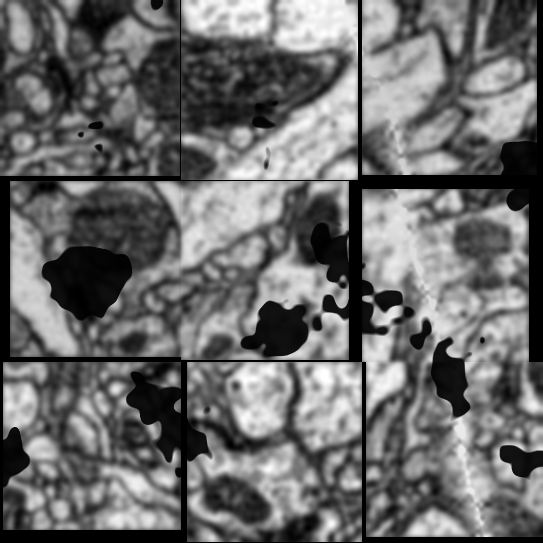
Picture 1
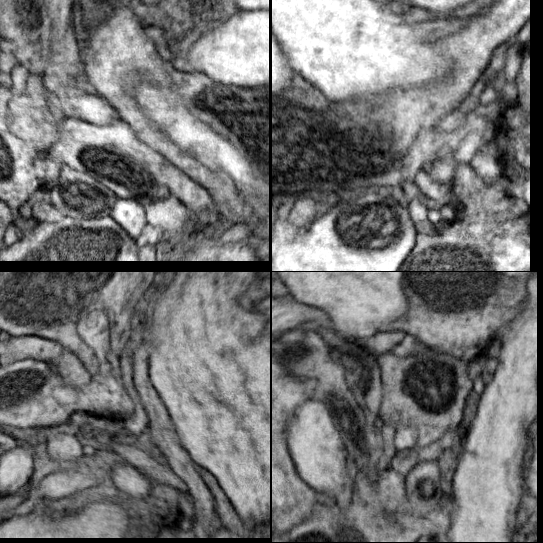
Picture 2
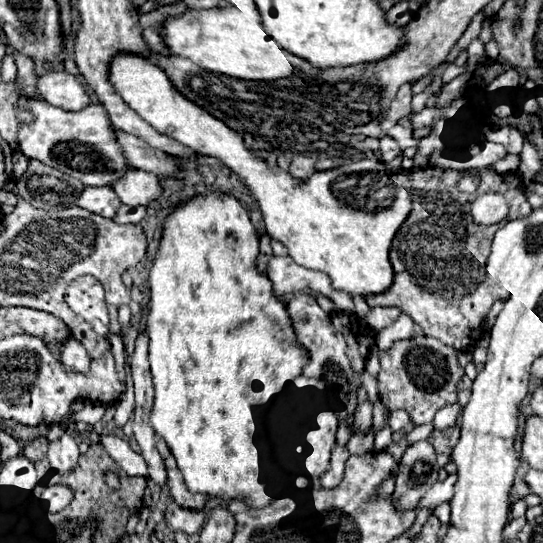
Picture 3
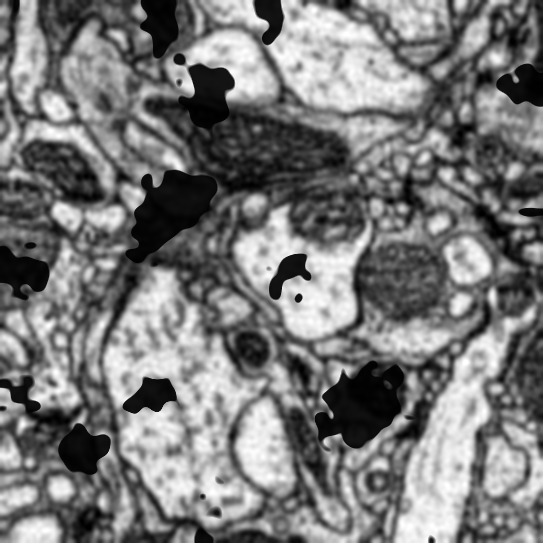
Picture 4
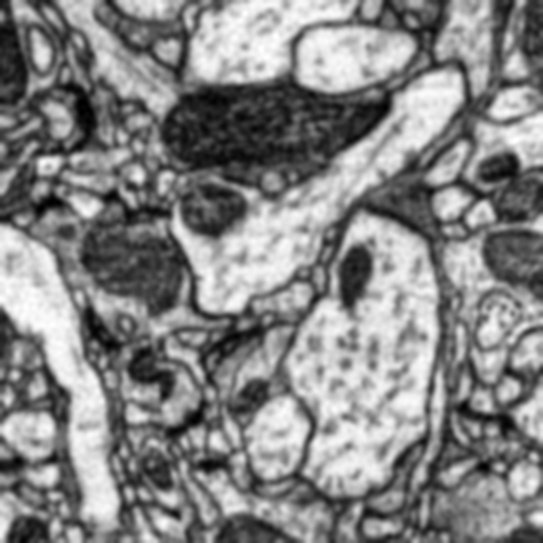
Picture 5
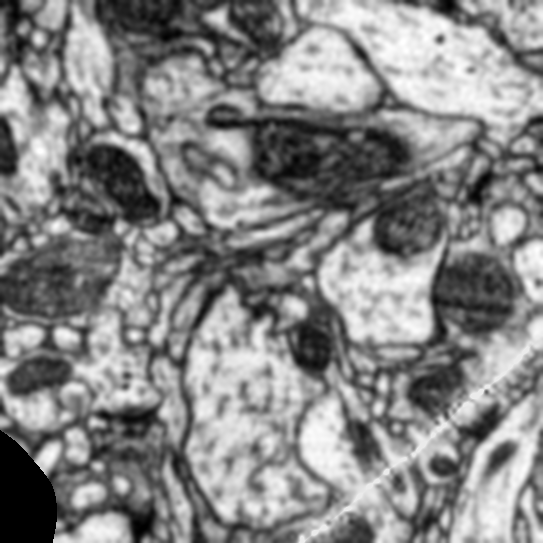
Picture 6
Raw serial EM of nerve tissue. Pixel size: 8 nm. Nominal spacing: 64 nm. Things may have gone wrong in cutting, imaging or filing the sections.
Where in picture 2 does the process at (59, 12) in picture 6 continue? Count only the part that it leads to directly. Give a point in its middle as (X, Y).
(6, 57)

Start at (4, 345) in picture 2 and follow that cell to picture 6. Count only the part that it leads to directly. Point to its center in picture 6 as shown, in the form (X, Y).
(26, 337)

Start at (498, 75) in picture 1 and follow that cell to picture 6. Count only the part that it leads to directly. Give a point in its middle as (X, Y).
(129, 119)

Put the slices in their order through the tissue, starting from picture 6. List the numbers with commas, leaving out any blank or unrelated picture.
6, 4, 2, 3, 5, 1

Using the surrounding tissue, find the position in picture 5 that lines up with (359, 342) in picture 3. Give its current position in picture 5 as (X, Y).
(225, 368)

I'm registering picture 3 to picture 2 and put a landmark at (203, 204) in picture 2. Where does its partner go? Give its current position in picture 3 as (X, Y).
(186, 177)

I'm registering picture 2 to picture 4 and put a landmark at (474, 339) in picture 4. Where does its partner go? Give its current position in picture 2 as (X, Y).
(526, 325)

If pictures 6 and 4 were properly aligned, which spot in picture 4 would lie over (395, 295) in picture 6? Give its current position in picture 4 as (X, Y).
(325, 285)

